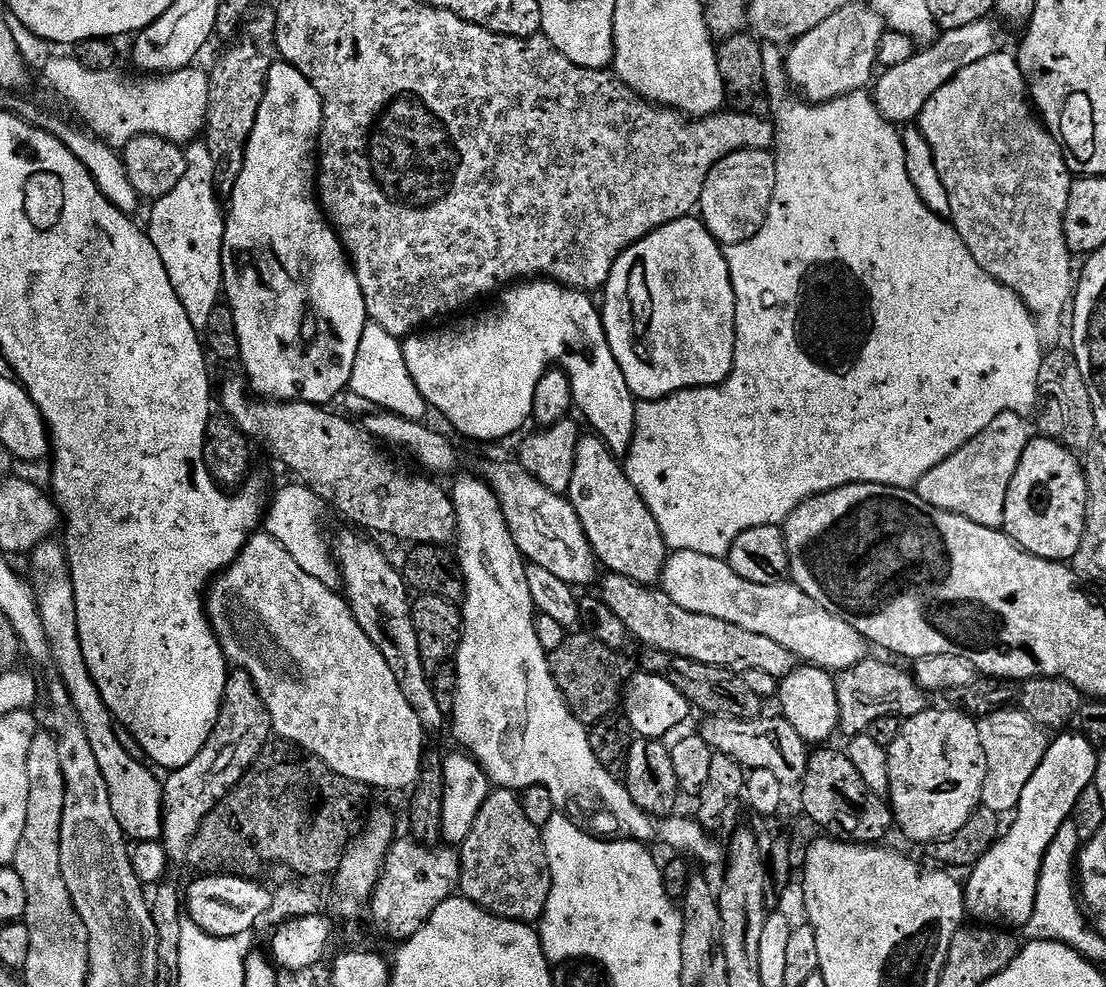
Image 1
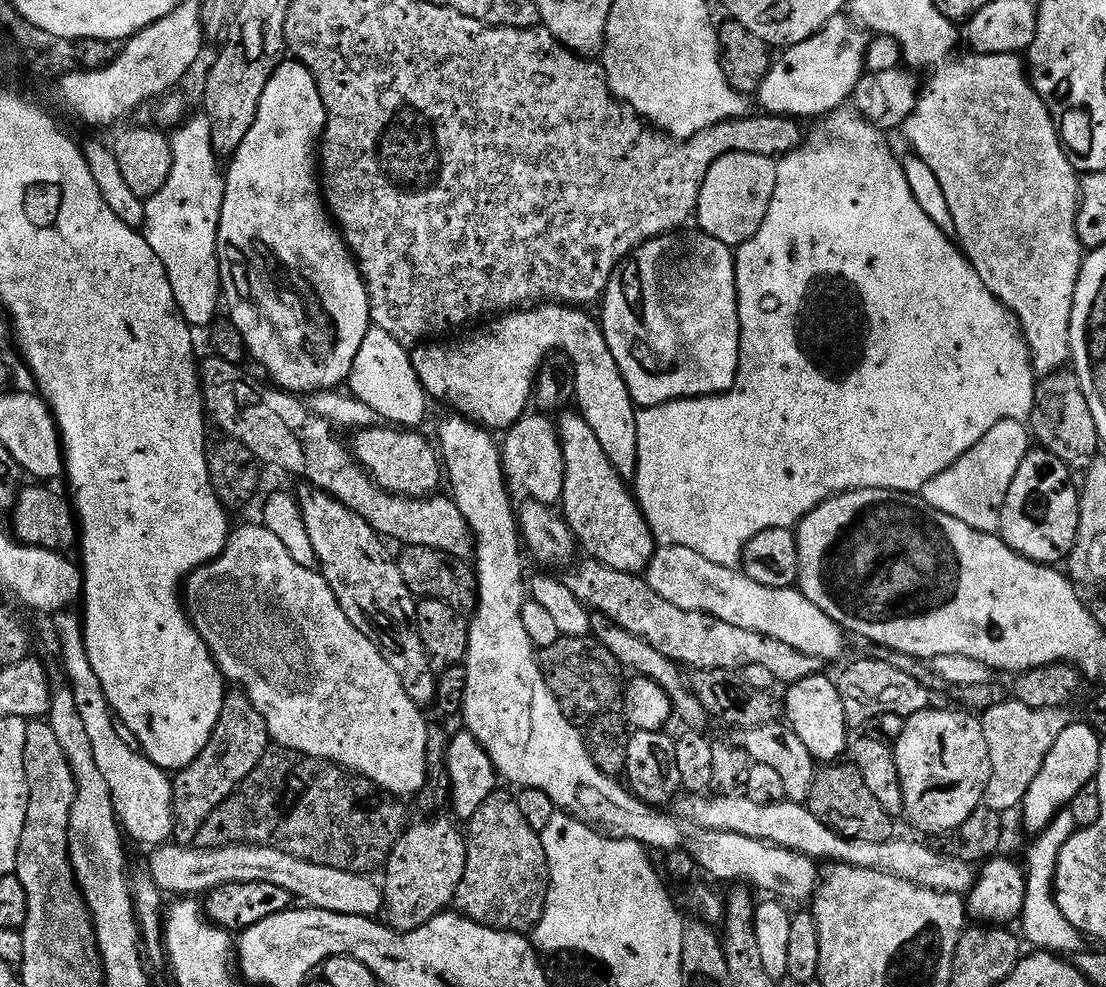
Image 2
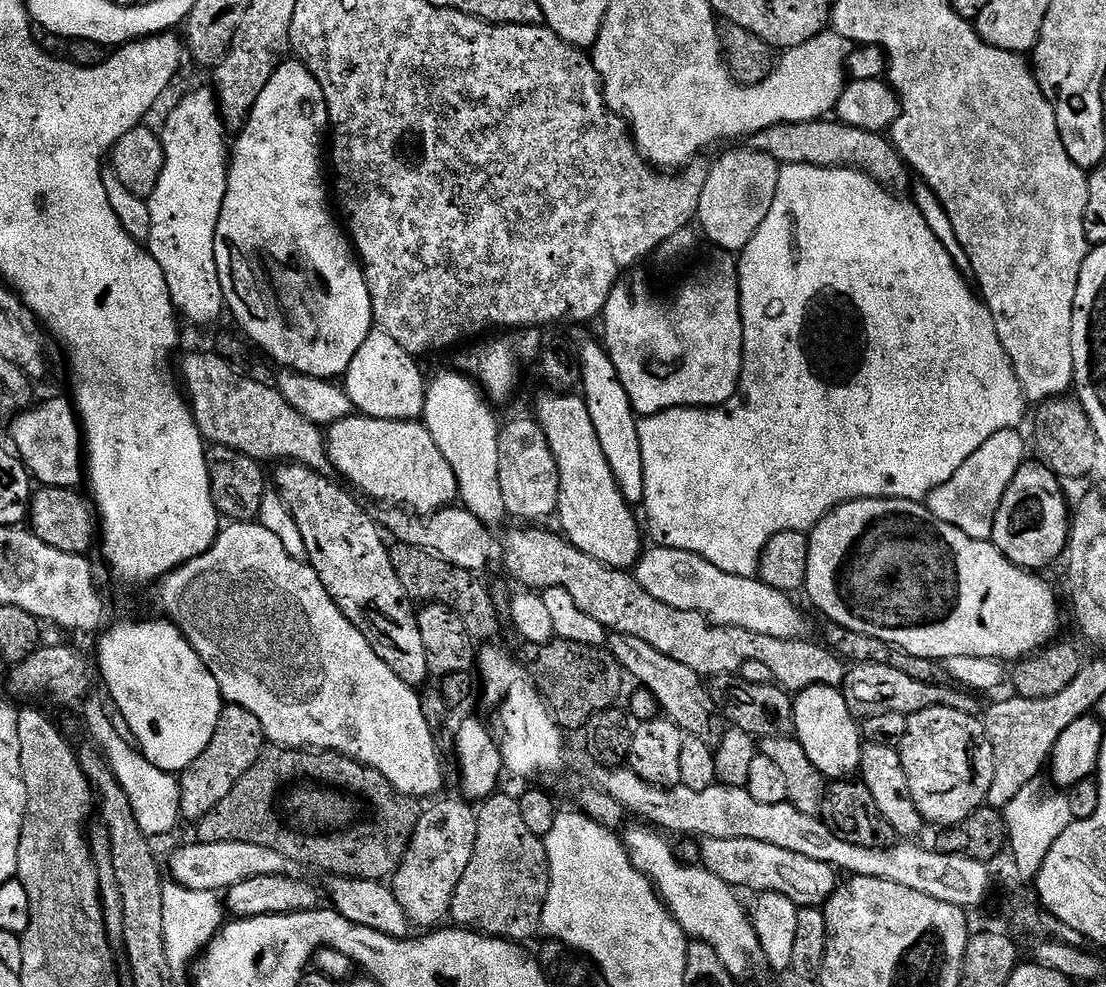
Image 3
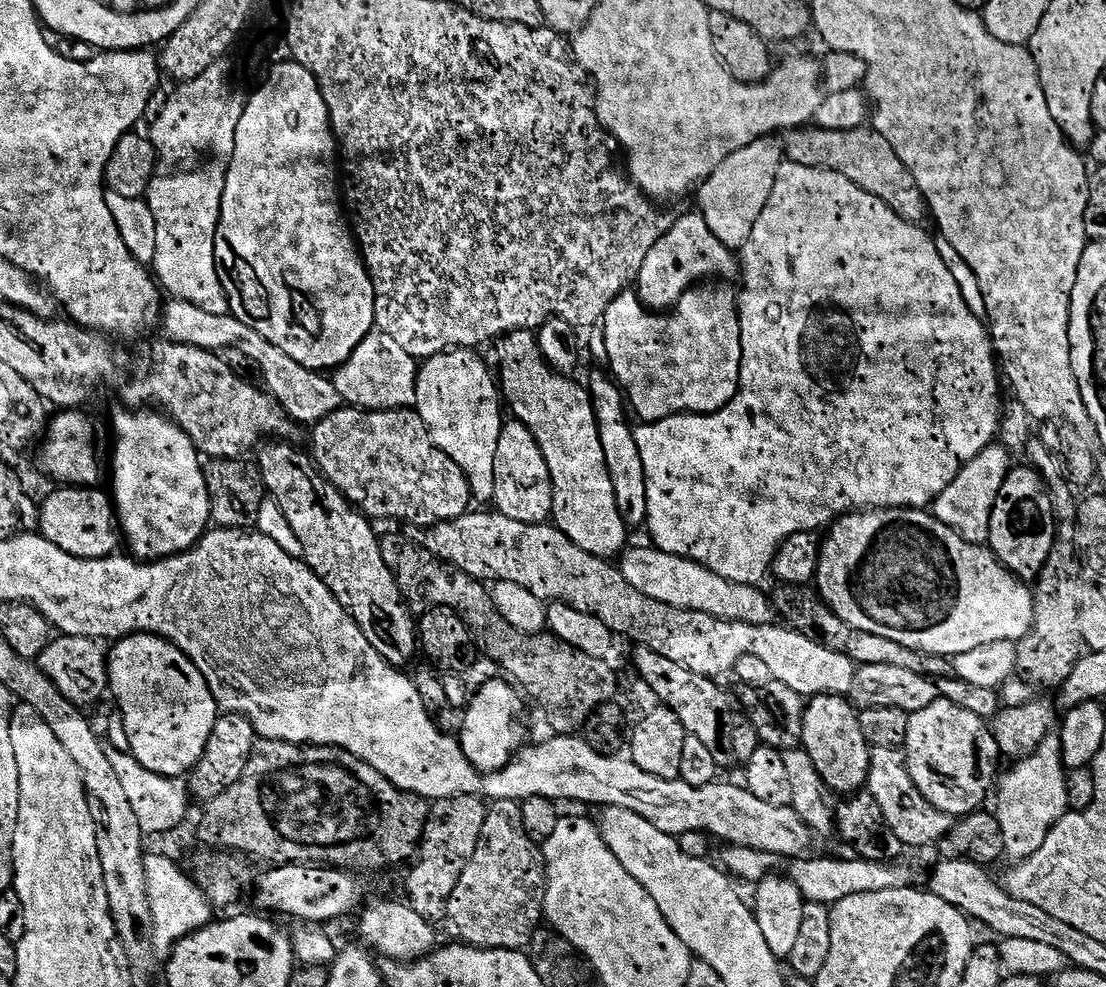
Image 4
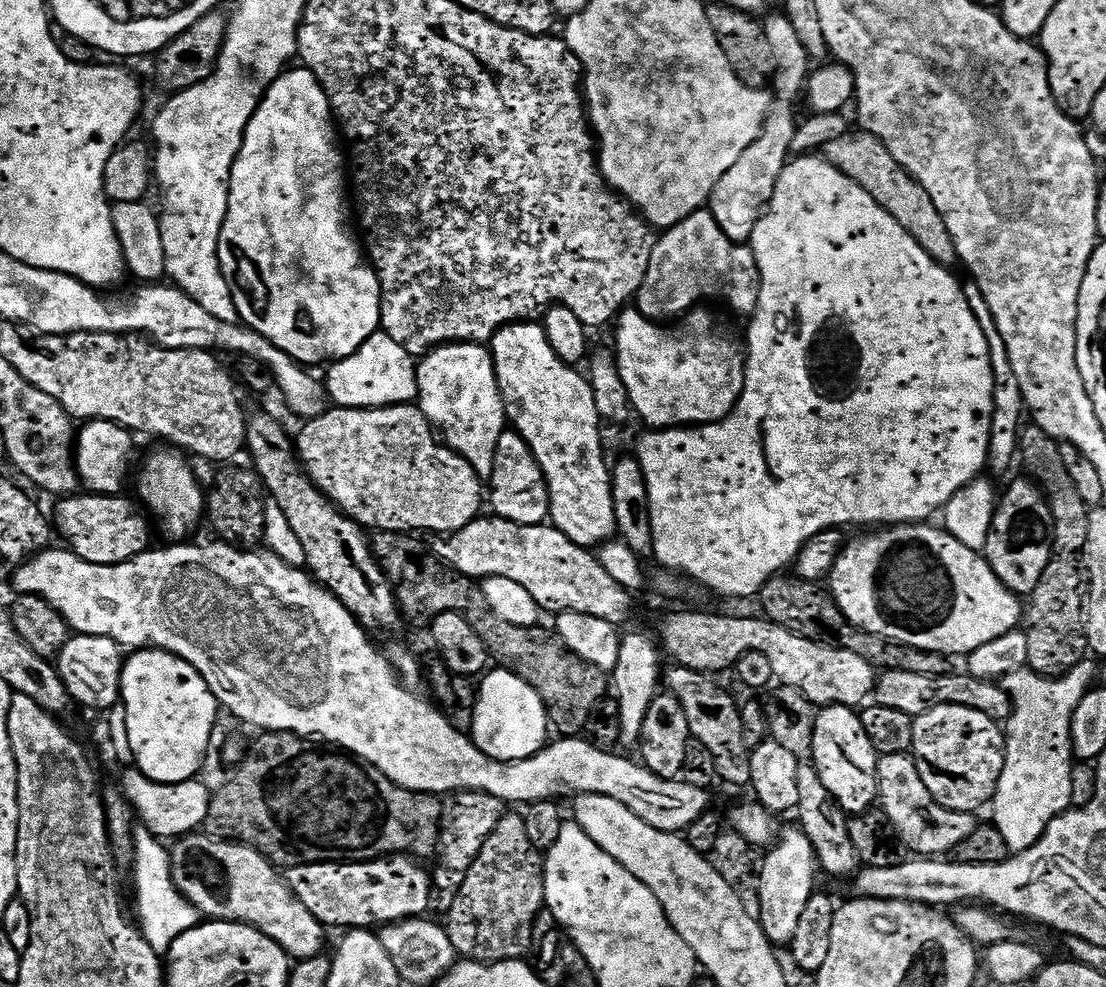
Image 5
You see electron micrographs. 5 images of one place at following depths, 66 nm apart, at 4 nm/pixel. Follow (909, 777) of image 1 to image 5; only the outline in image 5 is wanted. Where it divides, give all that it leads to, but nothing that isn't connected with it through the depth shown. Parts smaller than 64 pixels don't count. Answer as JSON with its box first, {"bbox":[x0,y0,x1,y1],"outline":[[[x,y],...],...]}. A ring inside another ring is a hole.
{"bbox":[911,704,1005,813],"outline":[[[943,704],[937,708],[926,710],[914,719],[914,742],[911,755],[916,758],[918,774],[922,774],[922,782],[926,782],[926,790],[942,806],[955,812],[979,813],[979,808],[991,805],[996,795],[998,778],[1004,769],[1005,733],[995,720],[986,718],[978,710],[970,710],[957,704]]]}

